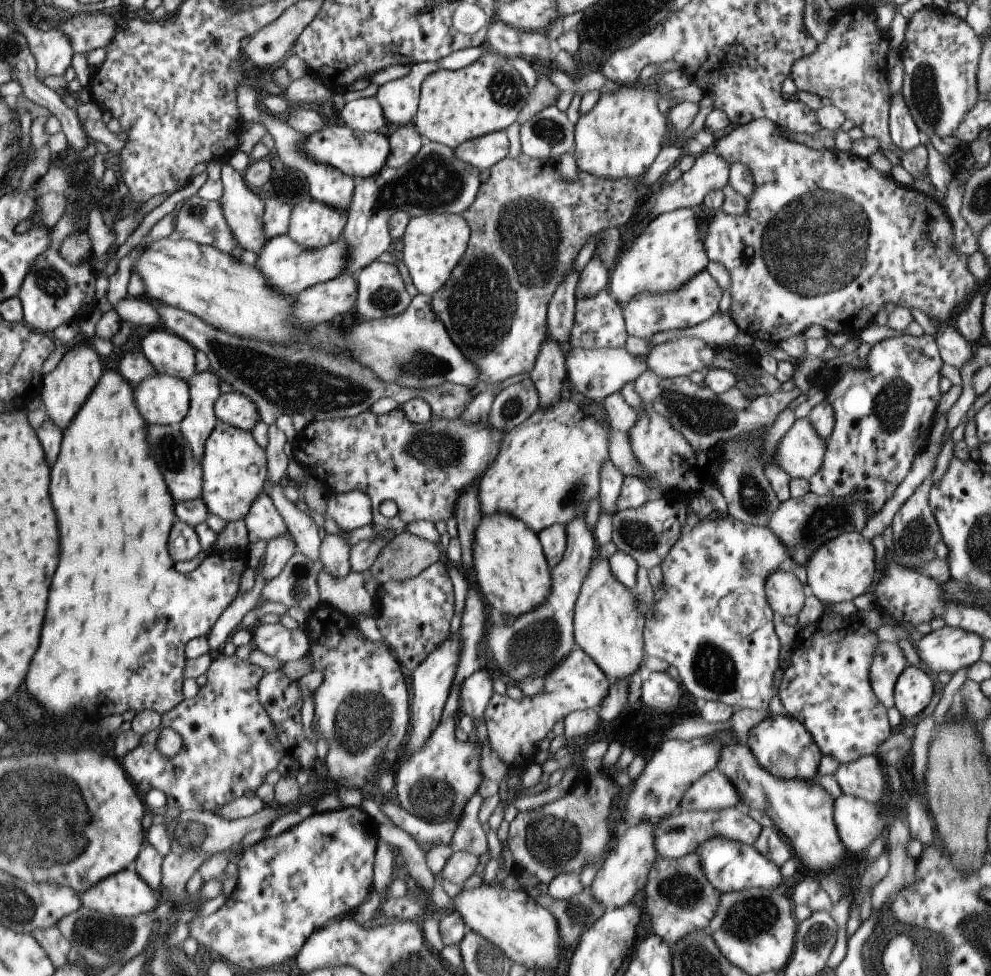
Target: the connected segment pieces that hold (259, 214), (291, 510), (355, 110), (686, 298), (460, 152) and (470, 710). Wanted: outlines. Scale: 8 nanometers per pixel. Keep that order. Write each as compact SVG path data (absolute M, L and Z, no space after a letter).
M224 163L221 166L221 179L222 186L224 186L224 194L222 194L219 202L220 206L222 206L222 212L224 212L224 218L226 218L226 222L228 222L228 226L233 232L233 236L242 250L248 250L258 254L264 248L264 244L268 240L272 240L270 236L264 234L265 201L259 198L255 191L243 180L243 176L234 170L229 163Z
M265 480L263 491L272 499L276 510L293 536L295 552L304 554L312 562L320 563L321 538L319 537L320 523L317 517L298 509L284 496L282 488L280 484L270 484L268 480Z
M375 96L347 102L340 112L336 112L335 121L360 132L378 131L387 122L384 110Z
M706 269L698 273L694 278L690 278L678 290L668 290L664 294L642 292L642 294L634 296L623 307L627 334L642 340L649 340L658 332L696 326L719 312L718 304L722 300L722 294L722 288Z
M500 130L467 140L453 150L458 160L483 170L508 157L509 145L506 130Z
M479 668L470 678L462 682L460 714L470 716L475 724L478 724L478 720L482 720L486 706L494 693L492 678L488 670Z

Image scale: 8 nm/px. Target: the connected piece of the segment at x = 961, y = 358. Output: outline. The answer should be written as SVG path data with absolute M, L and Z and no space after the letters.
M953 325L937 328L935 339L944 364L959 369L972 360L974 353L971 342L968 342Z

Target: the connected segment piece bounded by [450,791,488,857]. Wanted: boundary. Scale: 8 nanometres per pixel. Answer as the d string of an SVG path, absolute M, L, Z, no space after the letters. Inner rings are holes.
M476 791L474 796L466 803L460 824L452 837L450 844L454 852L469 852L472 856L482 856L488 851L486 832L482 829L478 812L482 804L483 797Z

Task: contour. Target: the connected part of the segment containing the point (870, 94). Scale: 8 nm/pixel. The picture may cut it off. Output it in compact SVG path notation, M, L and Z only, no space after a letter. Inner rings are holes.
M855 5L838 12L824 42L810 56L797 60L791 68L789 78L795 81L797 90L830 98L832 105L858 126L864 136L876 138L882 150L895 152L888 128L890 88L887 84L888 64L886 54L891 48L883 33L876 26L874 13L862 5Z

